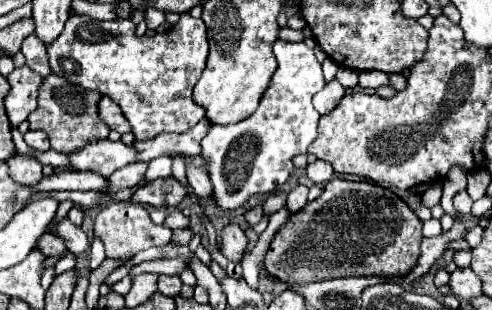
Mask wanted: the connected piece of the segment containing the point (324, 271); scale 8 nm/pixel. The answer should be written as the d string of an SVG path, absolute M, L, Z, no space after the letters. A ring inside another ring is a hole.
M334 176L316 200L308 202L302 212L292 214L278 230L264 258L264 266L272 276L288 284L308 284L344 276L378 276L386 282L398 282L418 264L422 238L422 220L400 196L378 184L350 182Z

